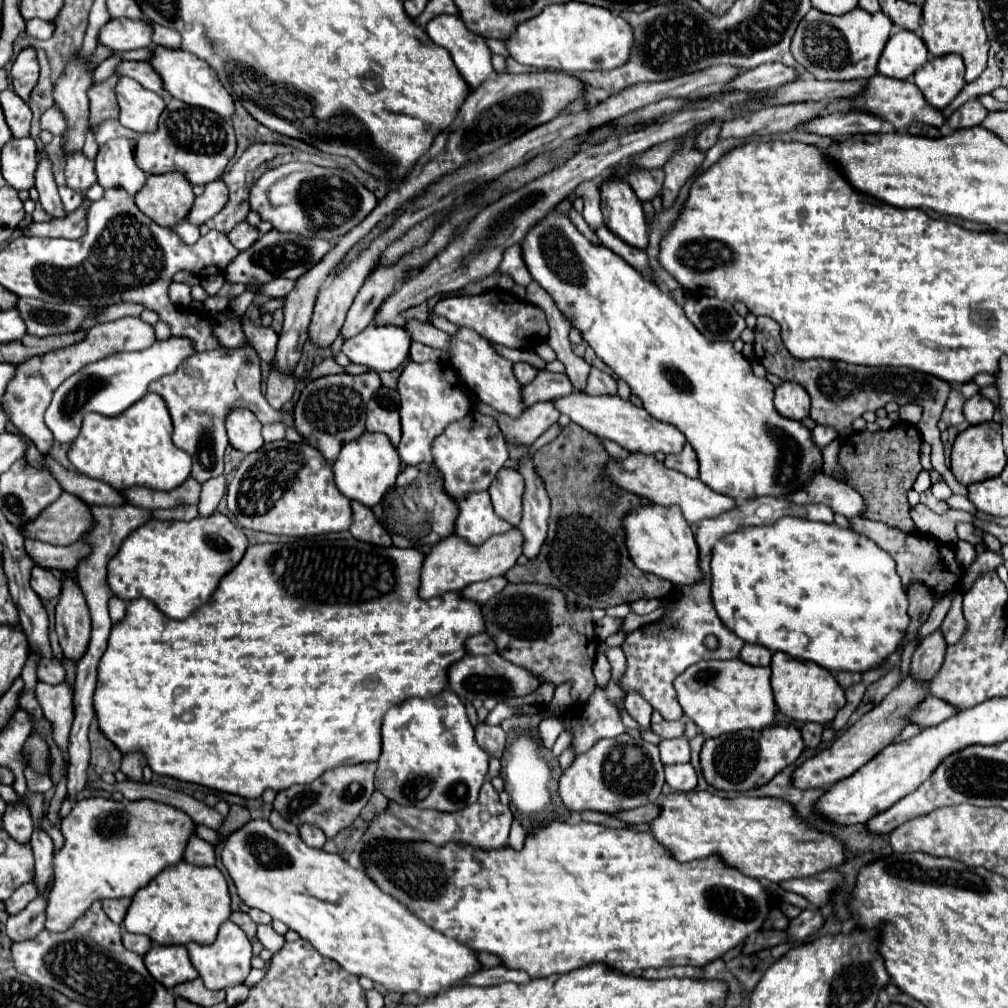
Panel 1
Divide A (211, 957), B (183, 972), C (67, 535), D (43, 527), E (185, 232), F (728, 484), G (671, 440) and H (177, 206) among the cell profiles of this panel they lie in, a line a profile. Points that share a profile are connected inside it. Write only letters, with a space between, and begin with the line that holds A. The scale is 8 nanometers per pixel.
A
B
C D
E
F
G
H

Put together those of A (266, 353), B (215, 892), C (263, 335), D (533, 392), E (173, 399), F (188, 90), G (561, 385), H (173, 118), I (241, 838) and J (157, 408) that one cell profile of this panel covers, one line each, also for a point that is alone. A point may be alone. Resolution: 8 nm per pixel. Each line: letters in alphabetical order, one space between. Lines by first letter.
A C
B
D G
E
F
H
I
J

